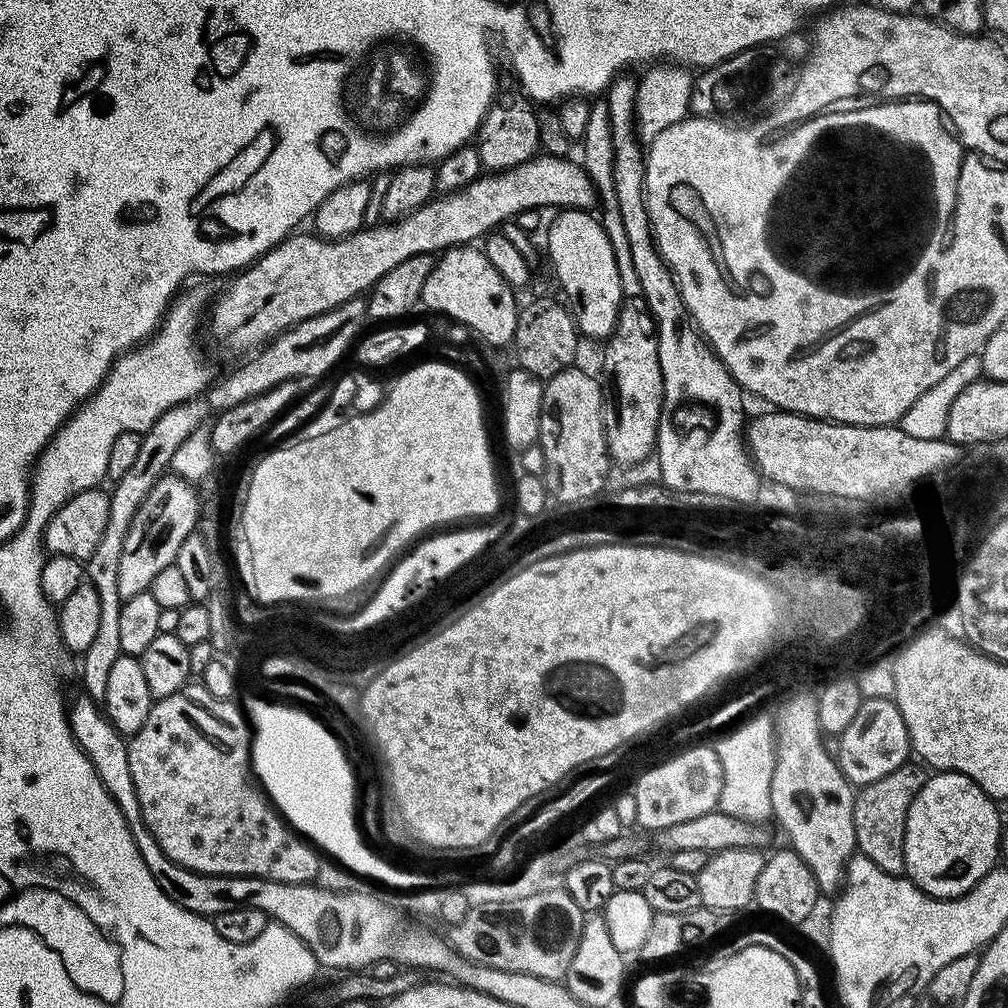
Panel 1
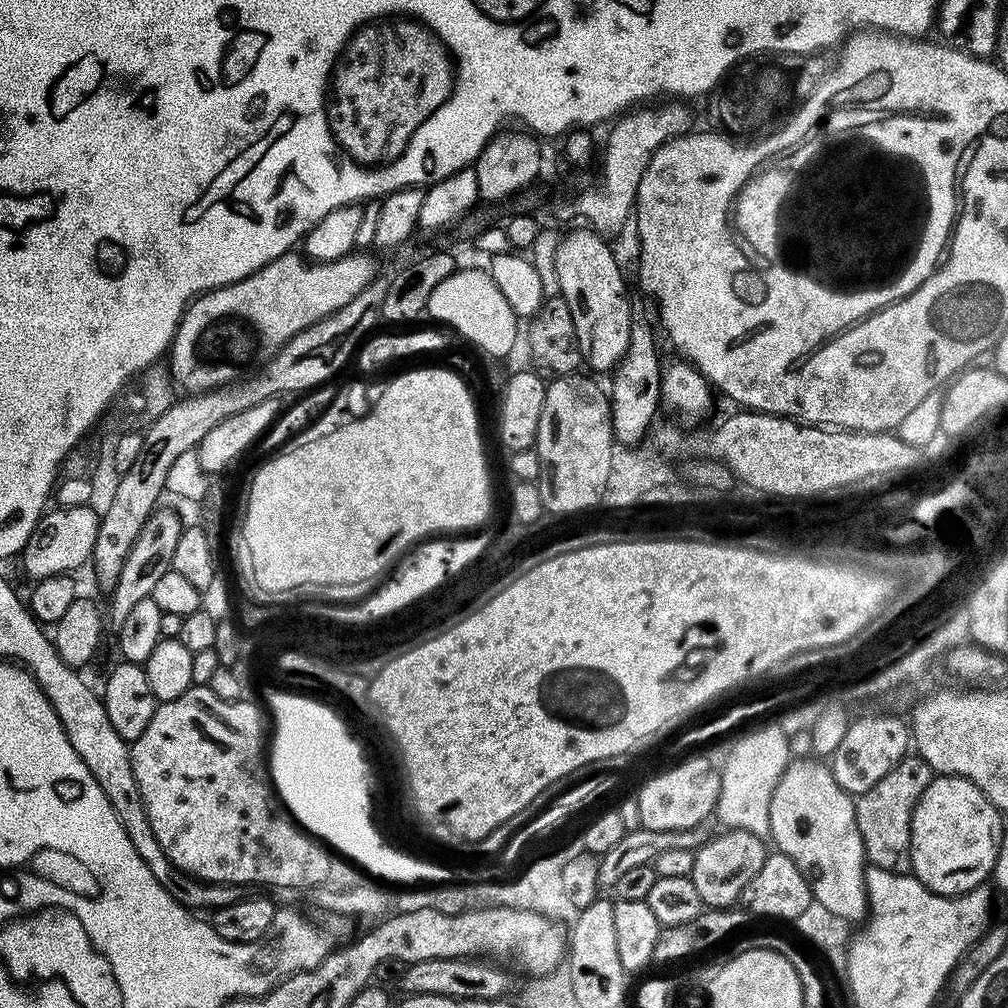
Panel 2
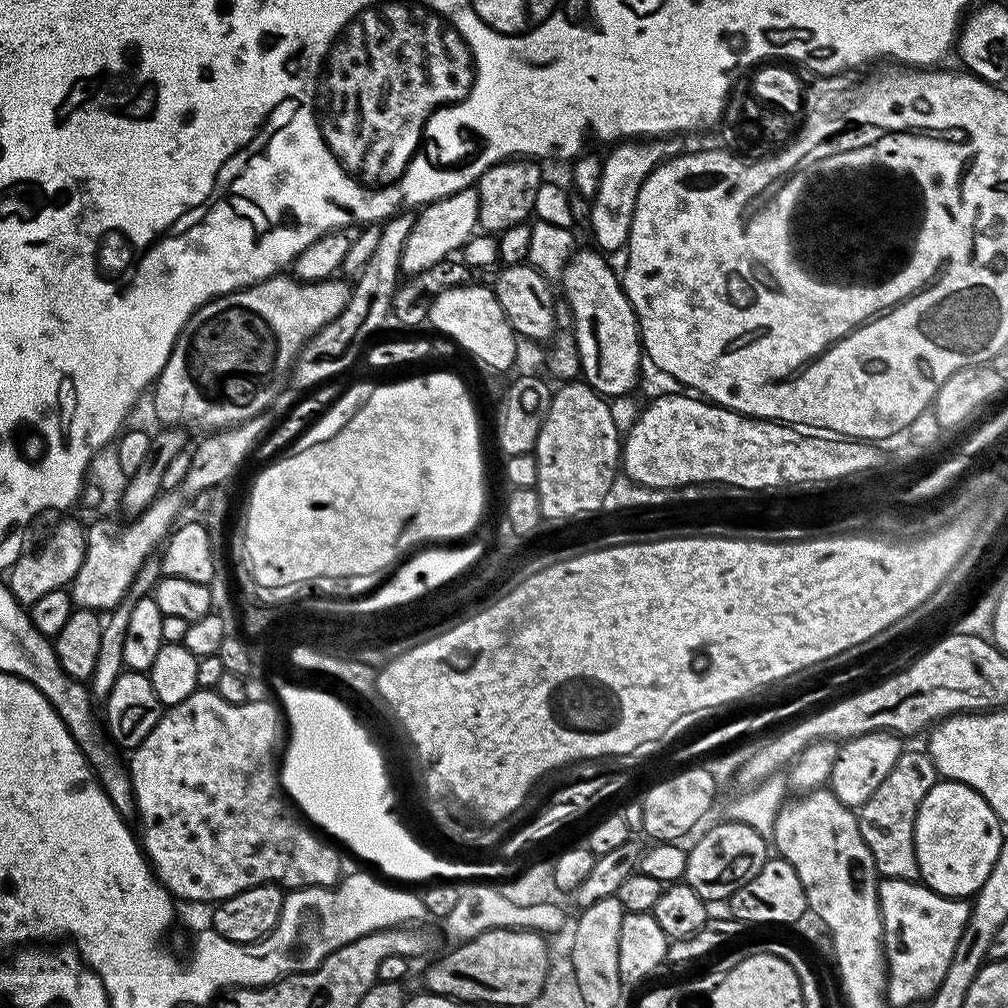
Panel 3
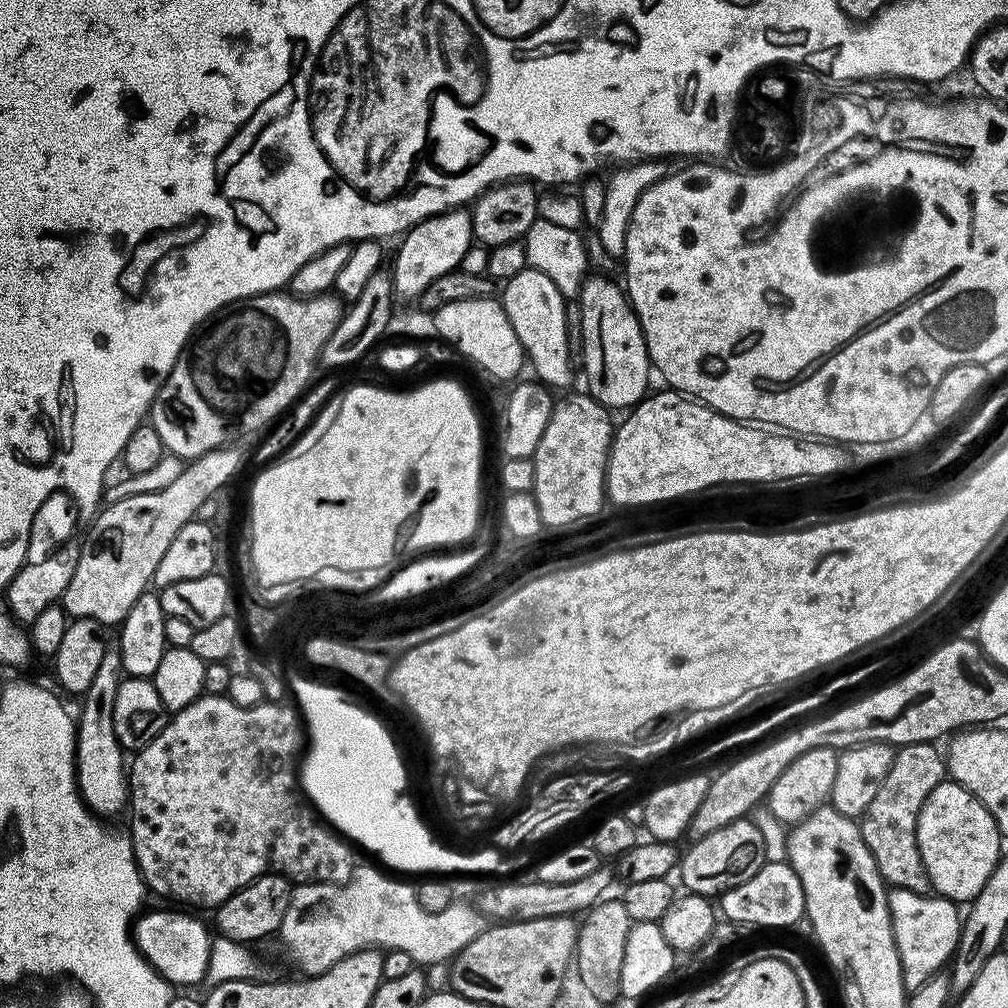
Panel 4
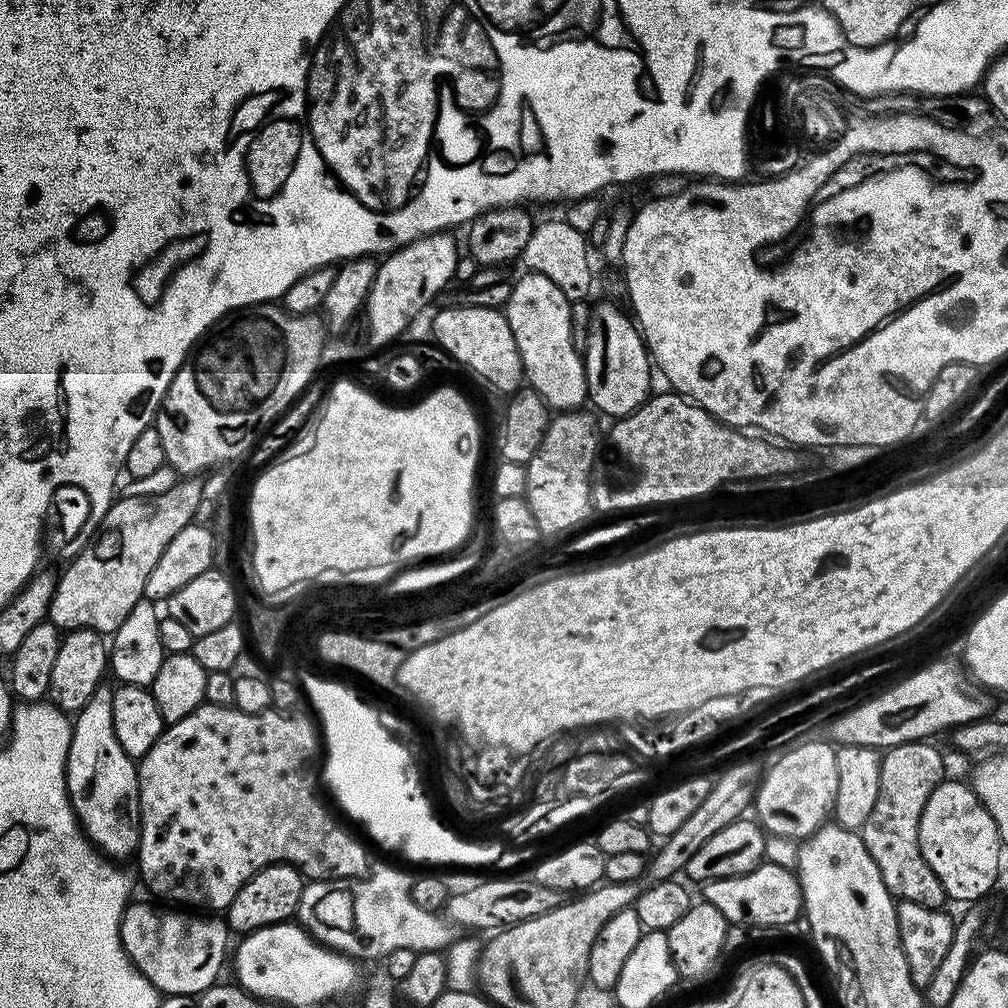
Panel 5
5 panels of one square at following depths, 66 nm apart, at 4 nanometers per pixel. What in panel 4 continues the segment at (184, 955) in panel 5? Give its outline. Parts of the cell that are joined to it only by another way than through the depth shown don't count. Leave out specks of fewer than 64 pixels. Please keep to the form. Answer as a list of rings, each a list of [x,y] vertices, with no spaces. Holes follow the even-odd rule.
[[[164,912],[143,913],[133,925],[133,939],[136,942],[137,948],[143,954],[144,959],[155,969],[156,972],[164,977],[168,983],[177,986],[186,986],[188,984],[196,984],[200,980],[204,980],[207,975],[208,964],[212,956],[212,941],[211,931],[198,920],[186,914],[170,914]]]

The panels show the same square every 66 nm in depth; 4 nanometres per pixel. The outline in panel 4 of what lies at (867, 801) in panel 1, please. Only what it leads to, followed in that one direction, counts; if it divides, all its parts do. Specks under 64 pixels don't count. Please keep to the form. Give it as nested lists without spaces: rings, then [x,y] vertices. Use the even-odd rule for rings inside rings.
[[[932,742],[903,745],[893,755],[883,786],[859,821],[860,833],[876,860],[880,876],[885,885],[892,888],[905,888],[925,894],[933,891],[926,866],[922,862],[922,854],[918,850],[916,827],[928,795],[946,780],[946,760],[941,749],[939,752],[936,747]]]

